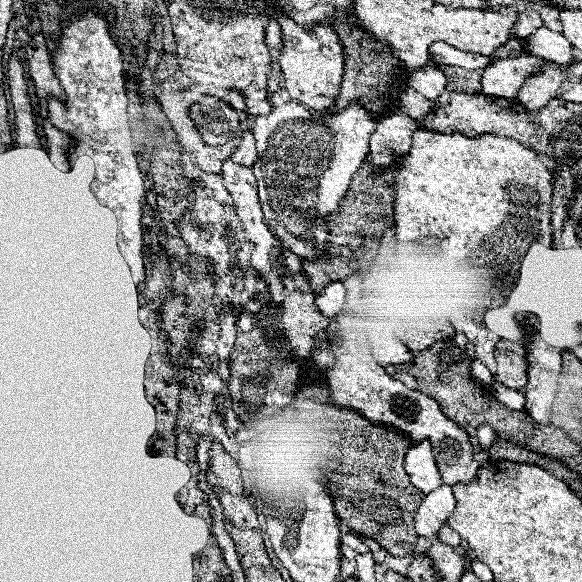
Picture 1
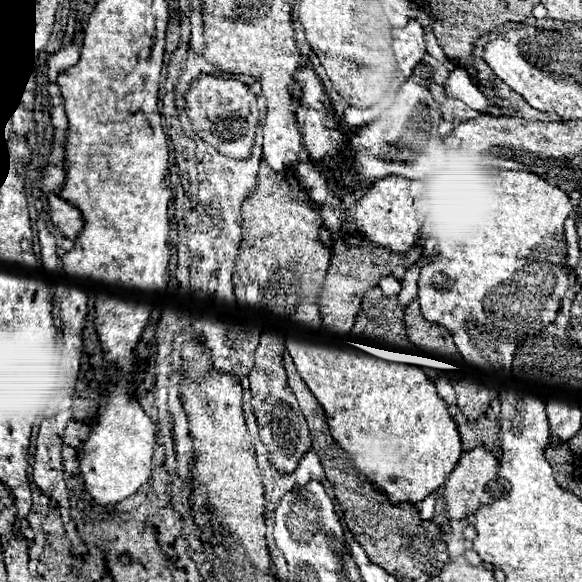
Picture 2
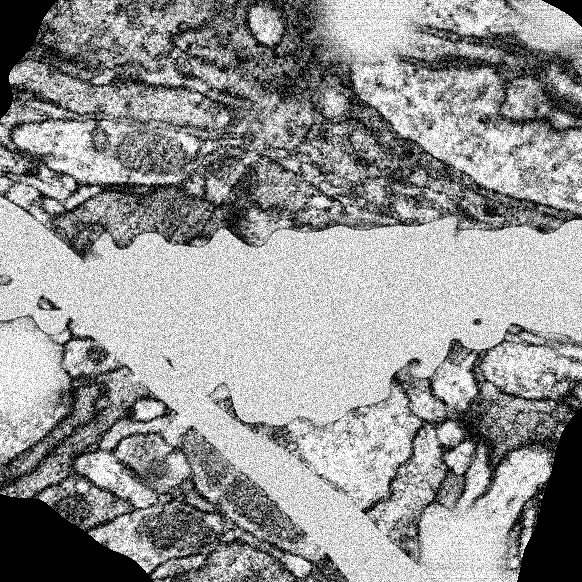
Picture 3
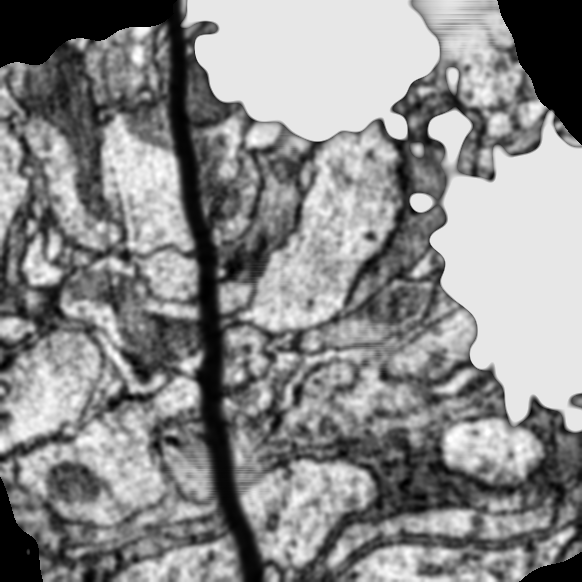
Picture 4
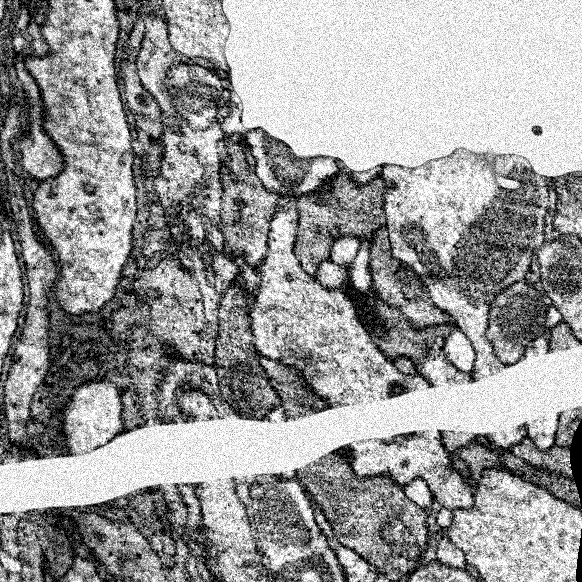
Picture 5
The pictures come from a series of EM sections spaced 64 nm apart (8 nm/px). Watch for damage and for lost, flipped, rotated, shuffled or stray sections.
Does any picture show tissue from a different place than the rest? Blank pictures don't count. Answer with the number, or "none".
none

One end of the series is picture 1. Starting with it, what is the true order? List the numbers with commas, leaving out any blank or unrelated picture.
1, 3, 5, 4, 2

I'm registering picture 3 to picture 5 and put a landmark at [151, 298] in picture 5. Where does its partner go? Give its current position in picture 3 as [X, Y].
[343, 122]

